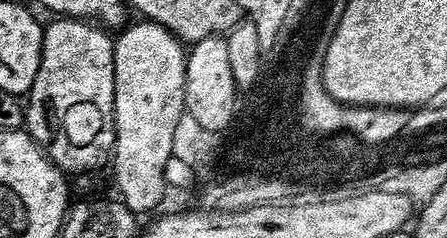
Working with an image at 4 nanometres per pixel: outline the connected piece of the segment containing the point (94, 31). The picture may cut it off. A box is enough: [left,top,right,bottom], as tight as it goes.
[24,17,115,173]

